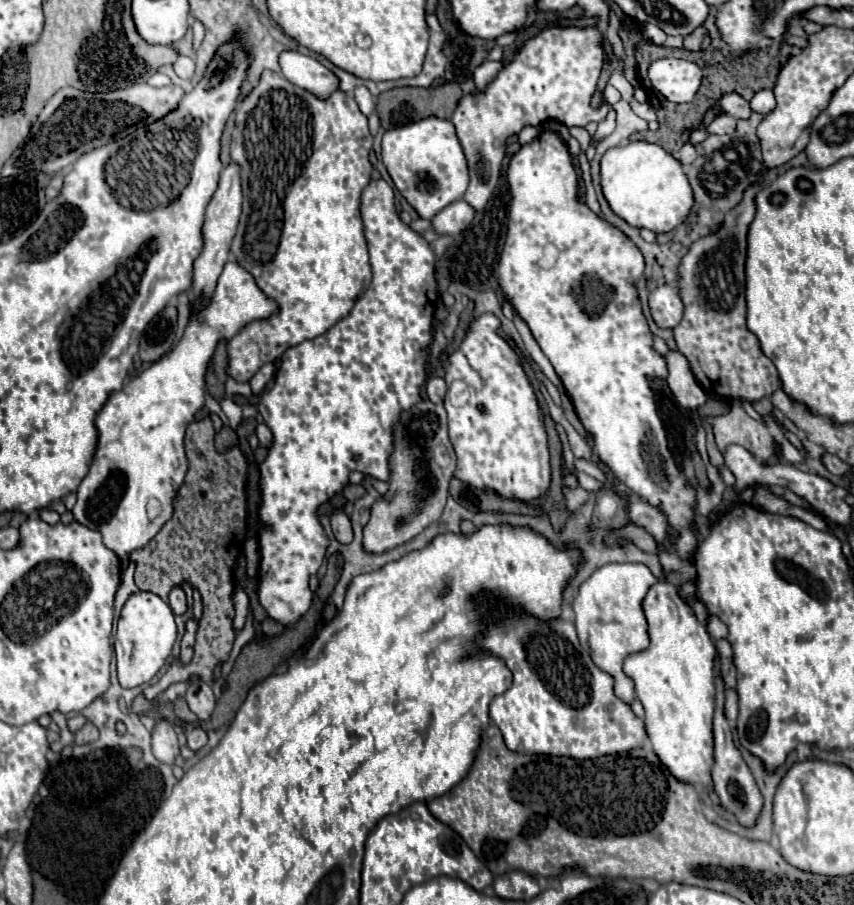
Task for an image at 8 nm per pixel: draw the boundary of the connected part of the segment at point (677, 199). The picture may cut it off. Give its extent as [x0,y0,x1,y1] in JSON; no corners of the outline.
[600,142,694,234]

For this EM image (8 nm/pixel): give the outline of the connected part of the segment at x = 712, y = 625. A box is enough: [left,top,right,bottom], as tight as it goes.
[706,616,728,640]

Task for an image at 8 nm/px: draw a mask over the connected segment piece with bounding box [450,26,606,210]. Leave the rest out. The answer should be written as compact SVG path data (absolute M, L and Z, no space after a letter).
M548 26L524 42L514 60L486 88L462 96L450 122L468 160L470 184L464 200L472 208L482 210L494 194L510 136L520 134L526 126L540 126L546 120L556 120L568 128L584 128L588 122L600 122L604 118L606 110L594 110L590 106L602 64L604 34L596 26Z

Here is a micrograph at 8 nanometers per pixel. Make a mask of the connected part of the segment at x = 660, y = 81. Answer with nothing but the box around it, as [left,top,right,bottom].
[648,58,702,102]

